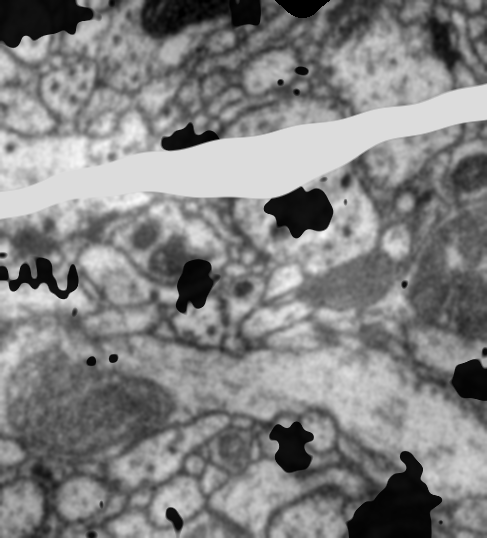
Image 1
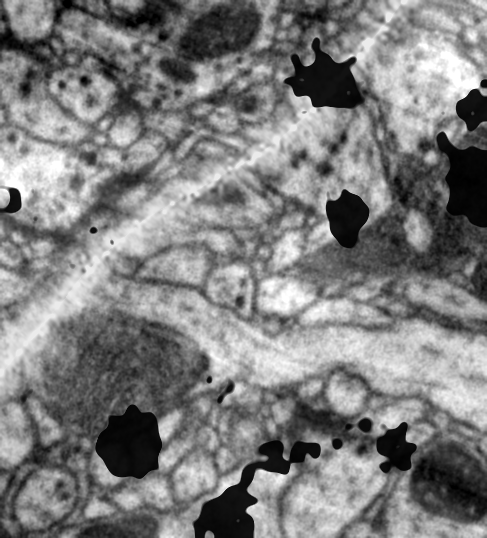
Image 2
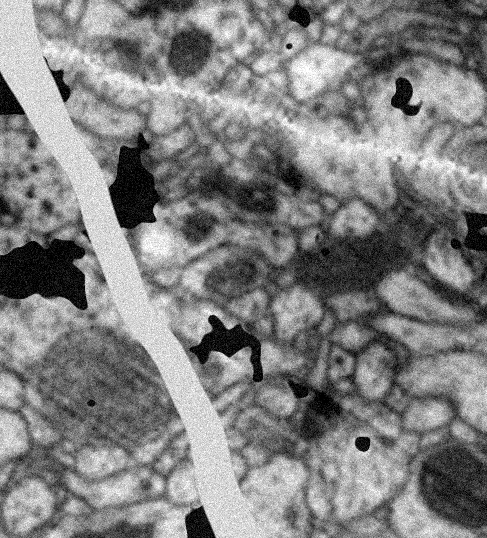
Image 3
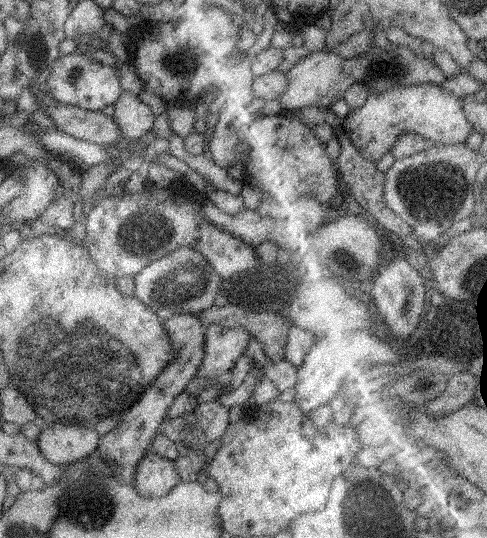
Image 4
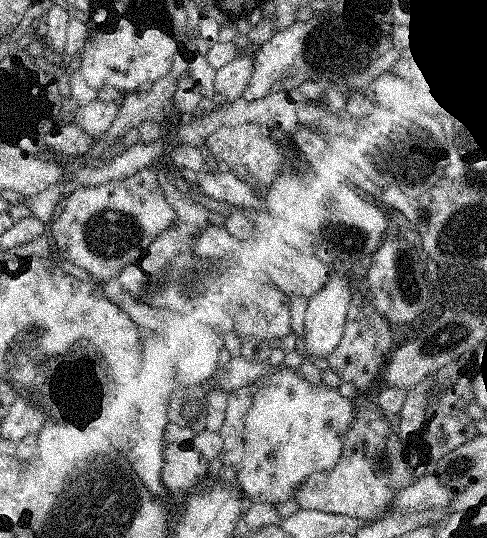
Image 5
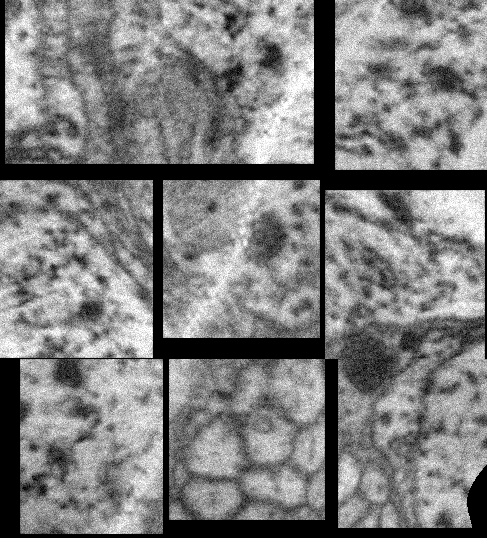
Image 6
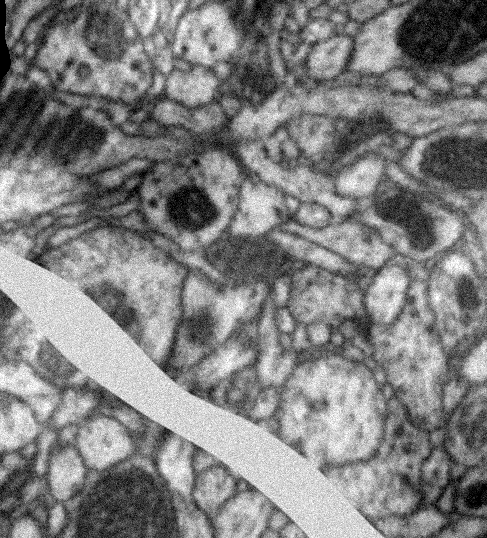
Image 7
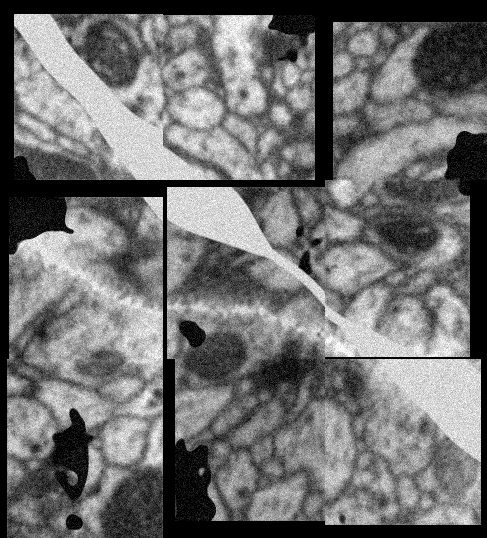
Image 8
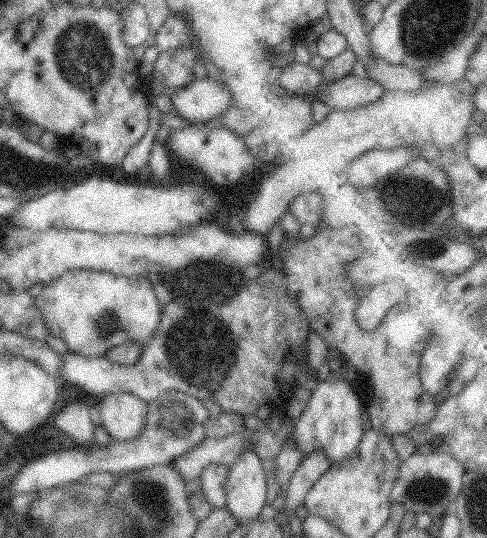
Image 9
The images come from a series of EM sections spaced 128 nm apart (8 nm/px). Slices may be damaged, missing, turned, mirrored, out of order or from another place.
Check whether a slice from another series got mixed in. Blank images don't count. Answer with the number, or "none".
6

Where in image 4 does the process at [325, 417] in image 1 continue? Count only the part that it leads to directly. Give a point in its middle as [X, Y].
[318, 379]

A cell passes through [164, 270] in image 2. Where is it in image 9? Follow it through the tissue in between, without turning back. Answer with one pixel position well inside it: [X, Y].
[321, 153]

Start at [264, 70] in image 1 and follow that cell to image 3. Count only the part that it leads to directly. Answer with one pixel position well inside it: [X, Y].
[319, 68]

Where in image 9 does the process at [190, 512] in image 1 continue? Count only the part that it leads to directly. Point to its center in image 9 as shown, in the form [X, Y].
[246, 490]

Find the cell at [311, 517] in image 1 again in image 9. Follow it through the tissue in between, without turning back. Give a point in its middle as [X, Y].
[332, 417]

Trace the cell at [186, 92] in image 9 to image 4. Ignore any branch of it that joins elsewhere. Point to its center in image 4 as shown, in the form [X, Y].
[133, 119]

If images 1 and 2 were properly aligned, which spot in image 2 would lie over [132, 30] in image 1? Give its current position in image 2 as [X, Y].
[153, 56]

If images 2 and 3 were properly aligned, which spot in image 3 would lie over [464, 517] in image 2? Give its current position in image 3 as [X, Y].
[478, 526]

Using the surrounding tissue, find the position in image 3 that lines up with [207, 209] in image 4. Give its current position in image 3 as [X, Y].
[259, 194]

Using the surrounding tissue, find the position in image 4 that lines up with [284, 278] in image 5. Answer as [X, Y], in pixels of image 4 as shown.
[296, 311]

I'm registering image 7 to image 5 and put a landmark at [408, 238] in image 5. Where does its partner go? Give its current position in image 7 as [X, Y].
[469, 242]

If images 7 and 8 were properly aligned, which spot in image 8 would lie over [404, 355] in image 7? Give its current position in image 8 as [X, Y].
[385, 398]

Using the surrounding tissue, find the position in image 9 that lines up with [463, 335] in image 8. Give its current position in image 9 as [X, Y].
[450, 342]

